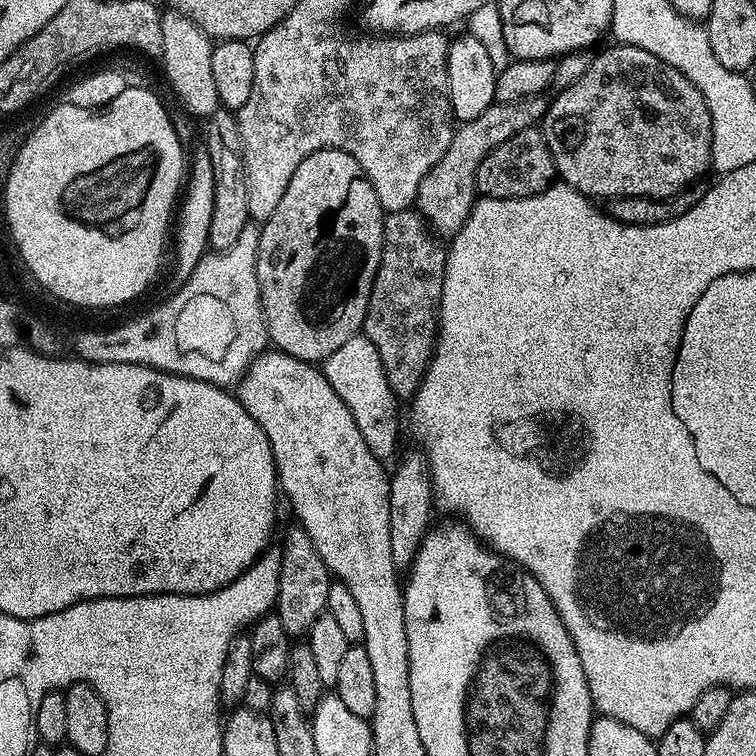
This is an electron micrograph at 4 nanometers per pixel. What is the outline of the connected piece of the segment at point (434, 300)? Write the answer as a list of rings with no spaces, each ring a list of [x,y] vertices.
[[[416,210],[385,215],[382,258],[370,290],[362,332],[374,342],[392,393],[398,398],[415,396],[436,346],[448,254],[445,245],[435,239],[440,241],[429,227],[429,221]]]

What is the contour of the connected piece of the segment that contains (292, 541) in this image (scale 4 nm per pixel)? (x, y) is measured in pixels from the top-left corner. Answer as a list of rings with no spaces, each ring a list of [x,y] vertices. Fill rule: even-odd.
[[[293,526],[284,536],[279,572],[279,592],[276,595],[274,613],[280,618],[285,632],[292,638],[307,633],[314,618],[320,616],[328,605],[329,586],[332,583],[331,572],[322,562],[318,550],[314,550],[314,542],[310,534],[299,526]]]

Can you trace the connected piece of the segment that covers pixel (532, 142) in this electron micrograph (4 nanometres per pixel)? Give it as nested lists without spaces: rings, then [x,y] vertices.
[[[539,127],[519,130],[512,138],[490,150],[476,172],[476,190],[481,197],[526,198],[549,188],[557,179],[556,163]]]

